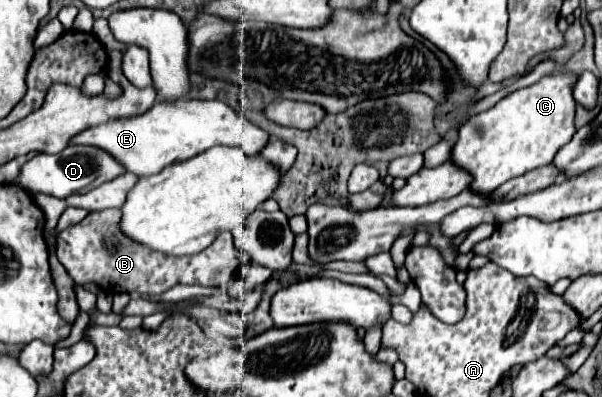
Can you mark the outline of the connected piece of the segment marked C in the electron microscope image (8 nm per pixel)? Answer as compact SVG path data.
M552 72L542 76L536 84L516 90L502 98L494 108L470 118L454 144L452 160L474 176L474 192L494 192L512 176L522 176L528 170L546 166L556 152L574 136L576 102L572 88L576 82L572 72Z

